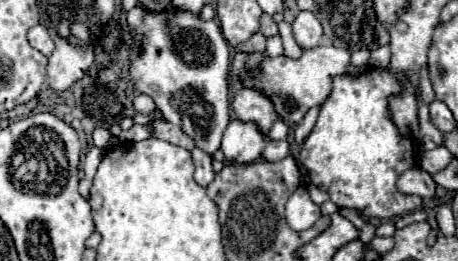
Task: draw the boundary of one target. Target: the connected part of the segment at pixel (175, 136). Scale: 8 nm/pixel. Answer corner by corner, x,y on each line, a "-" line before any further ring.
154,118
154,120
148,120
148,130
154,138
160,138
160,140
166,140
174,146
180,146
180,148
186,148
186,150
192,150
194,148
194,140
190,140
190,136
186,136
182,132
182,128
170,124
168,120
164,118

